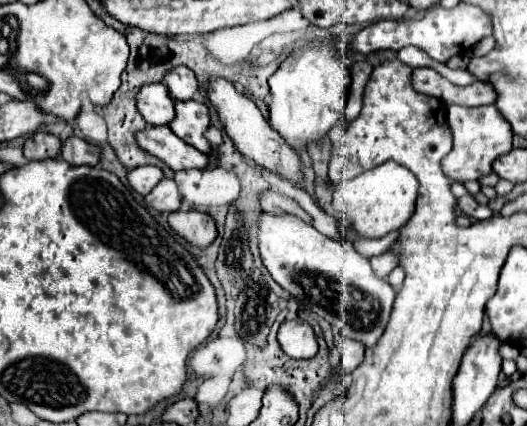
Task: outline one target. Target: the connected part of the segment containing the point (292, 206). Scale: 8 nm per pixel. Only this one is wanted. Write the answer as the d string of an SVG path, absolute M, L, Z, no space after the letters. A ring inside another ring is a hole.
M266 191L260 205L262 205L264 211L270 211L272 215L290 213L290 215L296 215L298 219L302 219L304 223L312 223L312 217L294 199L290 199L290 197L282 197L282 195L276 195L272 191Z

